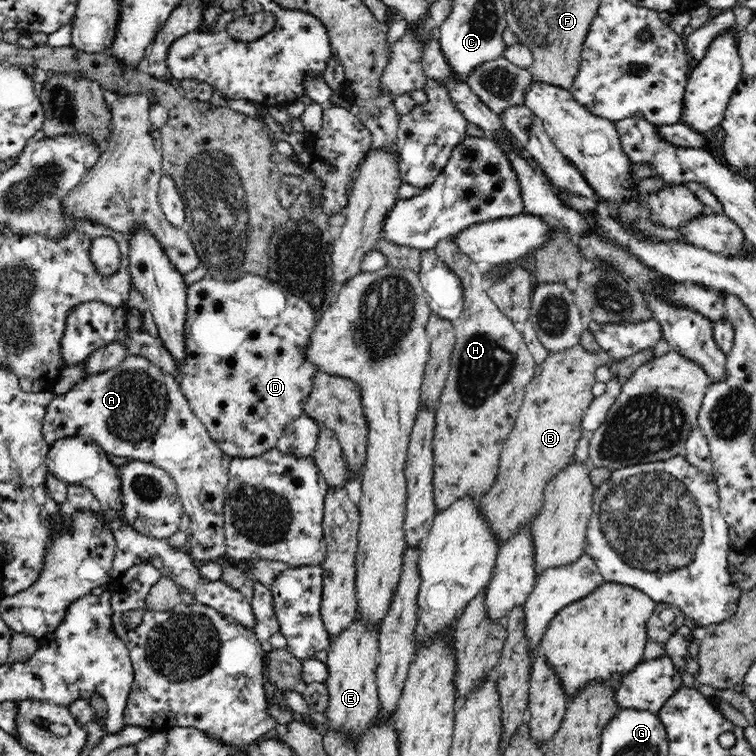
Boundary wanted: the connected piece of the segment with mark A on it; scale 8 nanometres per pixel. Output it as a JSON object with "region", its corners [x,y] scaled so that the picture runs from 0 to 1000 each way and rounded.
{"region":[[[169,470],[155,487],[108,500],[86,521],[69,521],[56,566],[58,583],[66,591],[74,582],[89,578],[116,578],[143,602],[175,606],[217,620],[230,634],[242,677],[253,688],[253,713],[259,722],[251,725],[251,737],[261,745],[294,741],[294,733],[298,733],[300,725],[295,667],[304,635],[303,610],[307,604],[296,601],[280,583],[274,566],[255,546],[235,503],[228,495],[217,493],[196,475]]]}

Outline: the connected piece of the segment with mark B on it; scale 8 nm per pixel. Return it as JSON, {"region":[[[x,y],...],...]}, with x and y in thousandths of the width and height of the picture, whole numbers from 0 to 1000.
{"region":[[[769,456],[754,460],[747,466],[730,466],[708,488],[704,504],[694,513],[693,526],[677,563],[677,571],[668,583],[667,594],[661,602],[660,628],[646,651],[632,663],[648,697],[659,708],[661,720],[667,718],[685,697],[701,692],[720,667],[721,643],[735,630],[746,615],[761,601],[761,594],[770,577],[771,550],[782,537],[787,511],[787,496],[791,487],[806,481],[807,474],[794,463],[780,468]]]}

